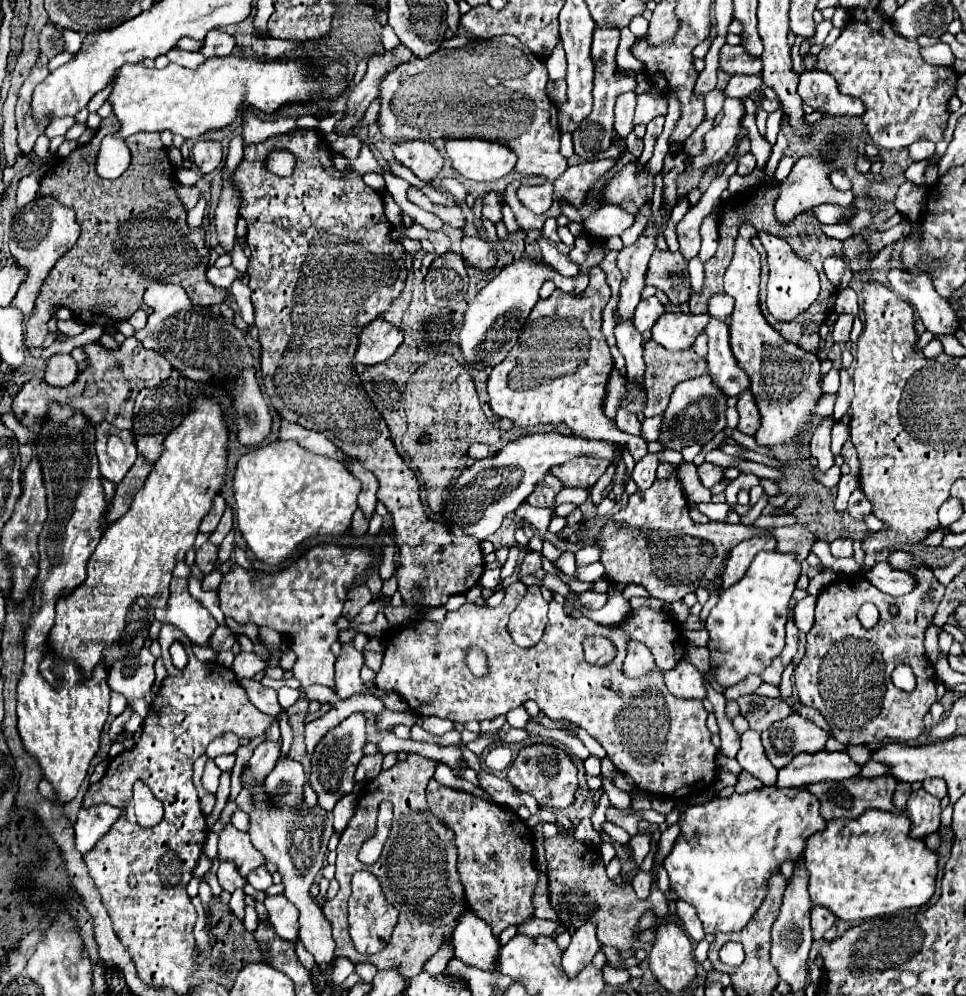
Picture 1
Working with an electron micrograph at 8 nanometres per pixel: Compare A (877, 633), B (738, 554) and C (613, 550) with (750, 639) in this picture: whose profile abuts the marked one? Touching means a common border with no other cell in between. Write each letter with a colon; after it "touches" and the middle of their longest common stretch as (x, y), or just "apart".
A: apart
B: touches (748, 568)
C: touches (788, 552)

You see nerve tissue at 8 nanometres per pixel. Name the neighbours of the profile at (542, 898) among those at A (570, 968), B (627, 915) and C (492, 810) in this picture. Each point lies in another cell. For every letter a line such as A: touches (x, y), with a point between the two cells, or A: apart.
A: apart
B: touches (549, 898)
C: touches (534, 892)

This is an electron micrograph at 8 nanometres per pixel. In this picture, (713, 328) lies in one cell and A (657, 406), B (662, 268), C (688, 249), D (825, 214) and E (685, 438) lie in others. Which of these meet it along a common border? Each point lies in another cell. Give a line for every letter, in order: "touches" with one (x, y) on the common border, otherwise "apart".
A: touches (707, 364)
B: apart
C: apart
D: apart
E: touches (723, 395)

